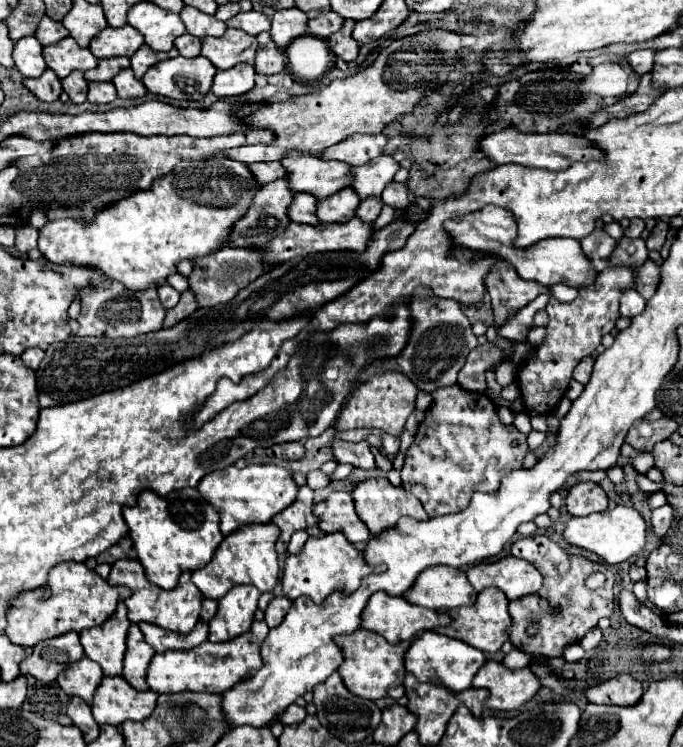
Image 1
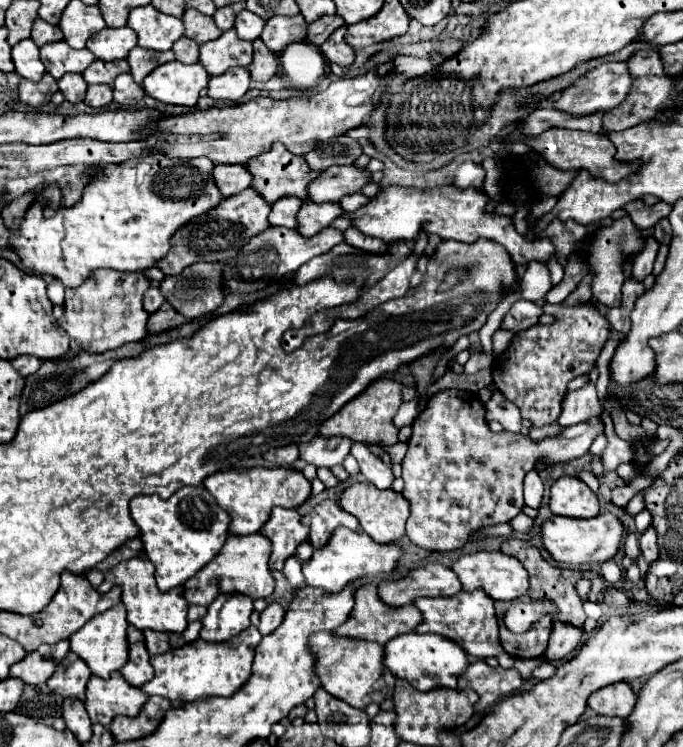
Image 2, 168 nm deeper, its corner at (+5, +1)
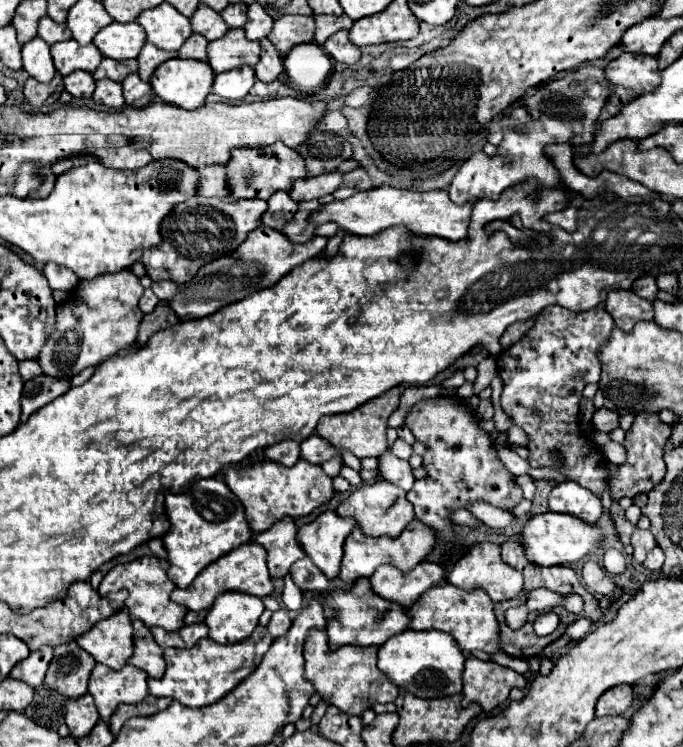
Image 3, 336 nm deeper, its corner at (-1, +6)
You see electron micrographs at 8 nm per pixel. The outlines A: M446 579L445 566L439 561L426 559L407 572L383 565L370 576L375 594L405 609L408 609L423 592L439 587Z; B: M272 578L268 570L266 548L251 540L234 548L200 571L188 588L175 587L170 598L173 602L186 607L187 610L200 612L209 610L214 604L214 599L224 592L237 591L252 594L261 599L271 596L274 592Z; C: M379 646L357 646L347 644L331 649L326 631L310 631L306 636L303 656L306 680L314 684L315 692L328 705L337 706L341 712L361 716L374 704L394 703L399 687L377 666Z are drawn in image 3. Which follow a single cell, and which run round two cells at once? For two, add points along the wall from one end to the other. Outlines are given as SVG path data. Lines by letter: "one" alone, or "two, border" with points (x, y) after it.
A: one
B: one
C: one

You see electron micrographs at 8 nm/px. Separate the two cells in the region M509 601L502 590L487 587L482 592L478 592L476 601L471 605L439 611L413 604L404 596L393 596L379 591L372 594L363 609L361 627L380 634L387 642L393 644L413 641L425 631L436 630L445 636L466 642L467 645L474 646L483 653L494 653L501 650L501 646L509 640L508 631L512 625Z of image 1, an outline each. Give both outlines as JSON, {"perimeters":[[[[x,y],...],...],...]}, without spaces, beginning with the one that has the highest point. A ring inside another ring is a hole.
{"perimeters":[[[[487,587],[482,592],[478,592],[476,601],[471,605],[446,609],[446,614],[451,616],[451,624],[446,627],[438,627],[435,630],[445,636],[450,636],[450,638],[457,638],[459,641],[466,642],[467,645],[474,646],[475,649],[482,650],[483,653],[497,652],[509,640],[508,631],[512,625],[509,601],[502,590]]],[[[379,591],[372,594],[363,609],[361,627],[380,634],[389,643],[397,644],[404,641],[413,641],[425,631],[449,626],[451,621],[451,616],[446,614],[445,610],[439,611],[432,610],[432,608],[424,608],[424,606],[409,602],[404,596],[393,596],[384,593],[384,591]]]]}

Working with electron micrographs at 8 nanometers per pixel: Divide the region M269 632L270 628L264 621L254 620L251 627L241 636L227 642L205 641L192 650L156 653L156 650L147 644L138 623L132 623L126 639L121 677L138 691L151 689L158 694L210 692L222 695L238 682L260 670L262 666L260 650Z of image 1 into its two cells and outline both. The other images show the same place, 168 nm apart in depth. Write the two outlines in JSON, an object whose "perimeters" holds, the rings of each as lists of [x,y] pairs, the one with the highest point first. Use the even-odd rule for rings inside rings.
{"perimeters":[[[[254,620],[241,636],[227,642],[205,641],[192,650],[155,653],[147,668],[146,681],[149,689],[158,694],[212,693],[222,695],[260,670],[262,666],[261,646],[270,628],[264,621]]],[[[132,623],[126,639],[126,653],[121,677],[135,690],[146,691],[149,689],[146,681],[147,668],[155,653],[156,650],[147,644],[143,637],[138,623]]]]}

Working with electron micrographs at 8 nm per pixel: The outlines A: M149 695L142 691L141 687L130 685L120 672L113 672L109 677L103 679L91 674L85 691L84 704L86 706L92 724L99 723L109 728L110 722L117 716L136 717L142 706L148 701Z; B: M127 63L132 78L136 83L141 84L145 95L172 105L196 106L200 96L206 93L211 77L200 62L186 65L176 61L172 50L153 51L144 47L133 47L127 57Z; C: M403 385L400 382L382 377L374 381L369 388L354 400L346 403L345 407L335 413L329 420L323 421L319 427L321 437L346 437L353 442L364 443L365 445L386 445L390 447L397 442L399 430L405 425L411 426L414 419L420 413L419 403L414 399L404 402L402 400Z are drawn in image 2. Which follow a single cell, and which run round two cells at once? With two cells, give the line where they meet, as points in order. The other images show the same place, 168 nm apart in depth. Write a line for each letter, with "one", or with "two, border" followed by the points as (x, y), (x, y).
A: one
B: two, border (174, 60), (159, 64), (143, 79), (141, 84)
C: two, border (402, 400), (391, 419), (398, 431)

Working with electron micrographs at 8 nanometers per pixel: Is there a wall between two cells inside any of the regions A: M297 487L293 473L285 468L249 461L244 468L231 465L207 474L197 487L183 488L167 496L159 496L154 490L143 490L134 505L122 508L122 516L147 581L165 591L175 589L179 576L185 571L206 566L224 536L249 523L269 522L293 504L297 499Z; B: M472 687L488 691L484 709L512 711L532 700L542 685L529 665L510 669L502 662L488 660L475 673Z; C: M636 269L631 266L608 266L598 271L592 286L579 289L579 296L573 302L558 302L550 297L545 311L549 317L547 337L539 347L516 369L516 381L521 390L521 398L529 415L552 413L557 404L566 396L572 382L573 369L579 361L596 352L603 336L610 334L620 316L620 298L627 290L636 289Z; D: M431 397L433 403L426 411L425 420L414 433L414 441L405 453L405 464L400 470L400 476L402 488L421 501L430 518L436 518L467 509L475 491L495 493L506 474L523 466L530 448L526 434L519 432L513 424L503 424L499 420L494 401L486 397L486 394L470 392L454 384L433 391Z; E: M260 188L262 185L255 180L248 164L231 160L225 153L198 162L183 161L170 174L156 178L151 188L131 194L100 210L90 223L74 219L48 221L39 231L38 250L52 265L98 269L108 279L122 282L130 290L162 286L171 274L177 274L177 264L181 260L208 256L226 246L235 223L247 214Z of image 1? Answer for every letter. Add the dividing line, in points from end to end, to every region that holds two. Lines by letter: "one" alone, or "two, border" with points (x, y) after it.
A: two, border (197, 487), (202, 497), (218, 513), (219, 530), (224, 535)
B: one
C: one
D: one
E: one

